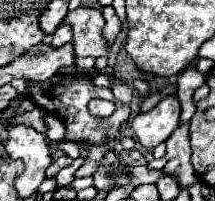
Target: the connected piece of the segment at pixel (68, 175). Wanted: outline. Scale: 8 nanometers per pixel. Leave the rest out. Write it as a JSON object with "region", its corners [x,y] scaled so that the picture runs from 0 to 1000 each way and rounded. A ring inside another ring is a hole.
{"region":[[[363,781],[363,791],[344,791],[316,831],[279,841],[270,871],[260,871],[260,910],[270,910],[270,920],[316,920],[316,910],[335,910],[335,900],[344,900],[344,851],[353,851],[381,811],[391,811],[391,791]]]}

